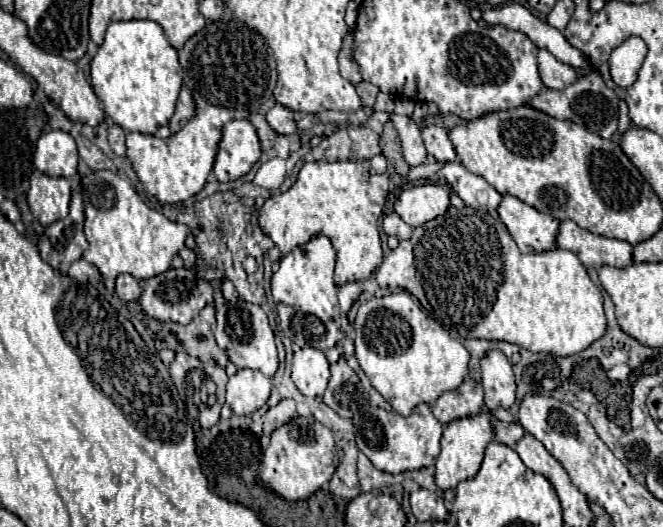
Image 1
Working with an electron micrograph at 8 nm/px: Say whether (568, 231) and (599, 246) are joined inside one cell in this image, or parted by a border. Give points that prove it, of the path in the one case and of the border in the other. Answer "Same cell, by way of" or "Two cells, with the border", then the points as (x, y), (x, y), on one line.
Same cell, by way of (574, 245), (590, 243)

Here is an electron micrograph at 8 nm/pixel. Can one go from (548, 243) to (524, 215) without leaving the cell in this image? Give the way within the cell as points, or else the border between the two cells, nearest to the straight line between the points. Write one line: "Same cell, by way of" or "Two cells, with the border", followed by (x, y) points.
Same cell, by way of (540, 227)

